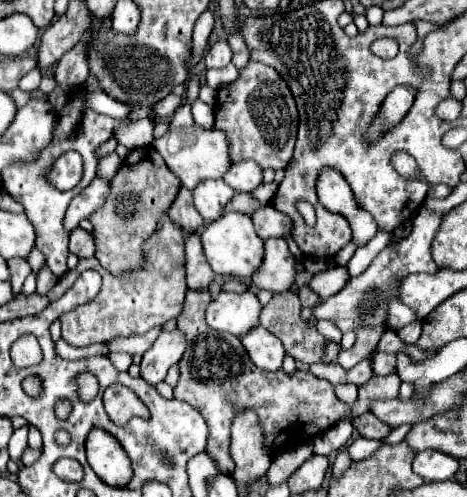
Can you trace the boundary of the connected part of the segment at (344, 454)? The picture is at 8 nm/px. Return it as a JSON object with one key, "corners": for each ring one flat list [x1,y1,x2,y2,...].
{"corners":[[348,450,338,452,338,456,336,456,336,460,334,460,334,466,332,466,332,476,340,476,342,472,348,470,350,464,352,464,352,458,350,458]]}

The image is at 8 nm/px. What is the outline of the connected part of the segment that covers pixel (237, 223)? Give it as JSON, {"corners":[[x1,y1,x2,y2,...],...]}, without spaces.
{"corners":[[226,212,220,220,208,222,202,230,202,246,208,264,216,274,222,276,250,280,264,260,264,242,256,234,250,216,244,216,240,212]]}

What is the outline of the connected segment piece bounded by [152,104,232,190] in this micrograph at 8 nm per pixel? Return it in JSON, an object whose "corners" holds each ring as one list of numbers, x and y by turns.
{"corners":[[182,104,170,126,168,132,152,142,154,150,158,150,158,154,164,158,166,166,180,178,180,182,188,188,194,190,196,184,200,184,200,180,220,180,224,176,224,172,228,172,228,166,232,166,232,160,228,156,228,140,224,136,224,132,216,130,216,128,202,128,192,120,192,112,190,112,190,104]]}

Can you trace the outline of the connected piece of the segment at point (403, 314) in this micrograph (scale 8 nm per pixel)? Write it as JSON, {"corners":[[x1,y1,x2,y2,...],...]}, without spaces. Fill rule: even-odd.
{"corners":[[396,298,390,300,390,308,388,308,388,324,394,330,404,328,406,324,416,320,416,312,412,312,412,308,406,308,402,302,398,302]]}

